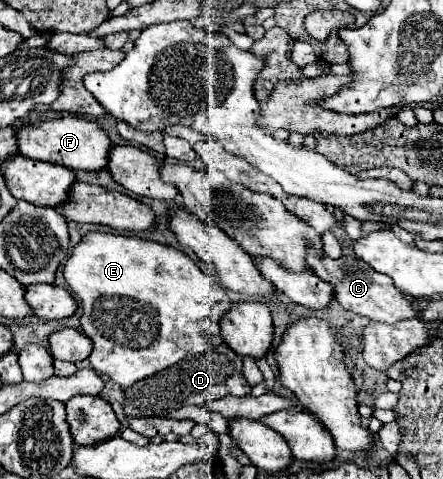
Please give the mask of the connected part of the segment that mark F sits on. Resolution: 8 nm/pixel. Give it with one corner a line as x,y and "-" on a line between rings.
65,115
57,119
43,119
29,125
21,125
17,129
17,151
23,157
35,161
57,163
69,169
85,169
85,171
99,171
107,165
111,141
103,129
99,129
93,121

